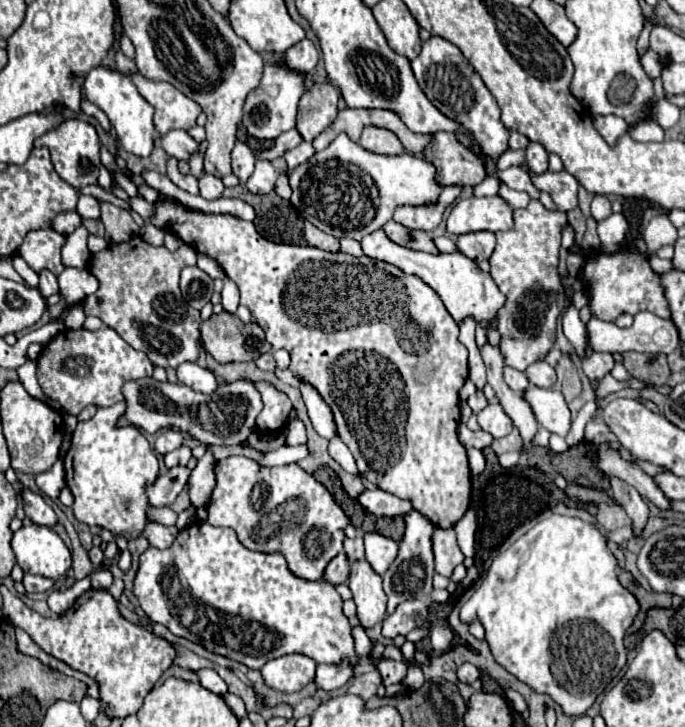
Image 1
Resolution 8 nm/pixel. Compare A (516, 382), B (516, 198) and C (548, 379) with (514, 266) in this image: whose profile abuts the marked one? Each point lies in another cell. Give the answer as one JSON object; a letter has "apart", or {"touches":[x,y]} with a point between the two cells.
{"A":{"touches":[514,367]},"B":{"touches":[523,208]},"C":{"touches":[532,363]}}

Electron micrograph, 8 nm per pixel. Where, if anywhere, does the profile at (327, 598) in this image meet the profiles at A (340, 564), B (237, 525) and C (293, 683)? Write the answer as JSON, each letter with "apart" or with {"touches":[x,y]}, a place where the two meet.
{"A":{"touches":[328,582]},"B":{"touches":[263,551]},"C":{"touches":[290,653]}}

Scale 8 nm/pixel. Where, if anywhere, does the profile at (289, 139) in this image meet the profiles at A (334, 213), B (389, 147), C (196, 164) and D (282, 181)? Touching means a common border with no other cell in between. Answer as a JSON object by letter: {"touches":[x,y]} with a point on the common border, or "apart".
{"A":"apart","B":"apart","C":"apart","D":"apart"}

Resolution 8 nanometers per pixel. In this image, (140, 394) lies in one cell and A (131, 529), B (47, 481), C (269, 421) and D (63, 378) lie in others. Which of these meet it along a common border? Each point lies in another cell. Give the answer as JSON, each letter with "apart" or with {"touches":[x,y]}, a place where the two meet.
{"A":{"touches":[130,424]},"B":"apart","C":{"touches":[262,402]},"D":{"touches":[130,381]}}

